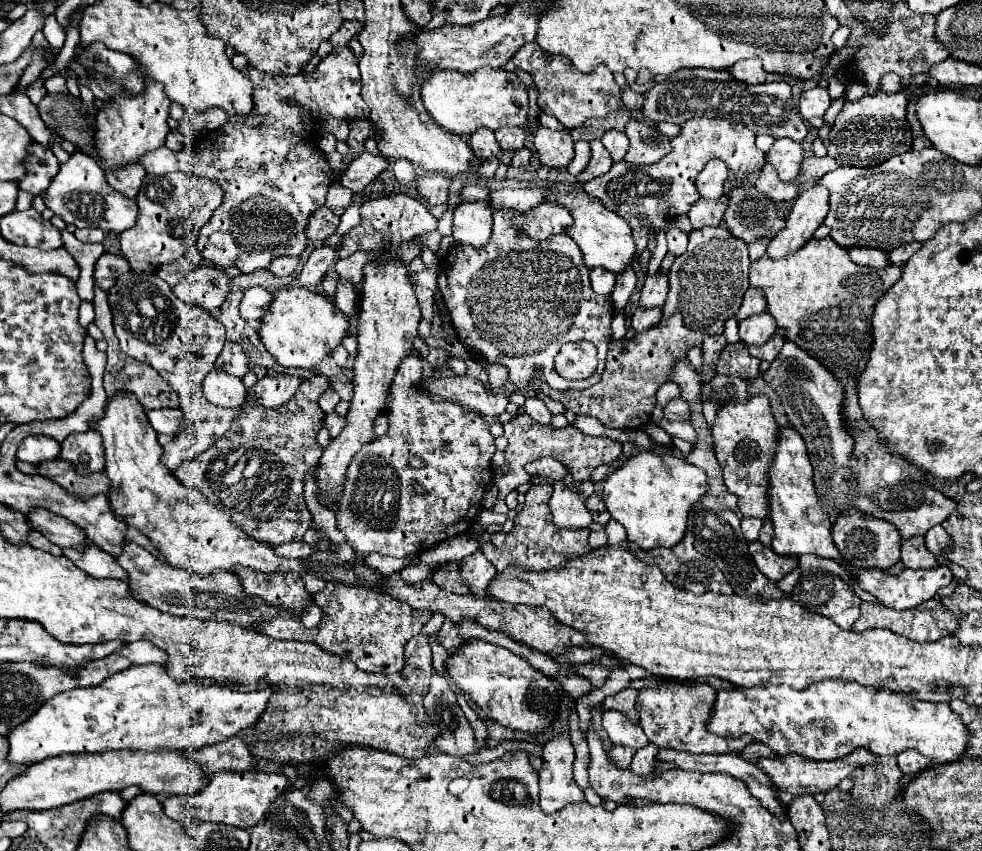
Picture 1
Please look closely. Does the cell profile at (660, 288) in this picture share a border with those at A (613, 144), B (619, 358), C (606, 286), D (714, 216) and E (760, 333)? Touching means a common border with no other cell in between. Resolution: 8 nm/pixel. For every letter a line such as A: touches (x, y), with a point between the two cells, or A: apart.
A: apart
B: touches (667, 291)
C: apart
D: apart
E: apart

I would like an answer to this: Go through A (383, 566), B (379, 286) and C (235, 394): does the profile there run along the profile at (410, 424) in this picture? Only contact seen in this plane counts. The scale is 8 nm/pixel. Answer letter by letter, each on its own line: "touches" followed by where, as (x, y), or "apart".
A: touches (385, 555)
B: touches (346, 470)
C: apart

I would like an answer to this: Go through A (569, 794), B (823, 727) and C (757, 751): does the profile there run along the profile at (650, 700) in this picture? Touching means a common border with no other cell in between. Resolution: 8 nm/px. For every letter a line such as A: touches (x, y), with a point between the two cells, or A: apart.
A: apart
B: touches (719, 734)
C: touches (747, 746)

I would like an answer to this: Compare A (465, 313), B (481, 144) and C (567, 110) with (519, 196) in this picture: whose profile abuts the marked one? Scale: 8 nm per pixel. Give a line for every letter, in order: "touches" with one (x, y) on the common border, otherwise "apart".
A: touches (506, 208)
B: apart
C: apart

